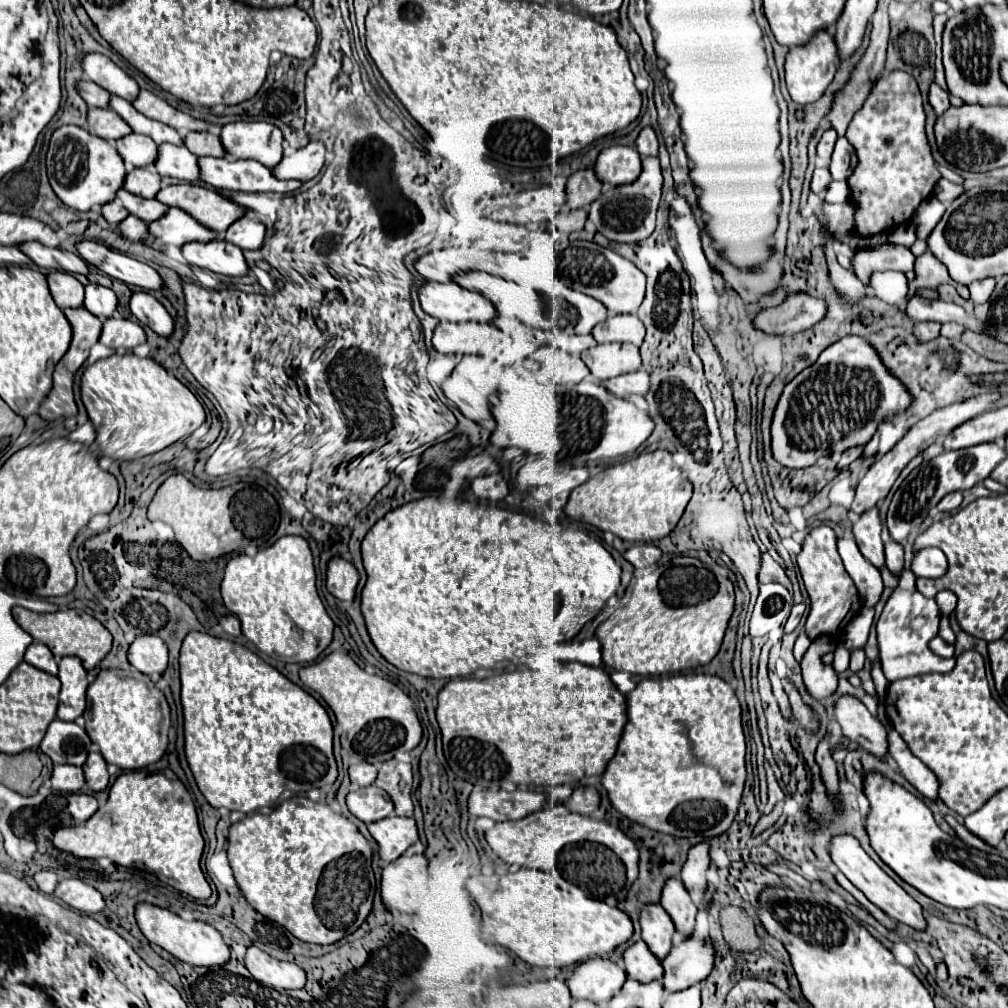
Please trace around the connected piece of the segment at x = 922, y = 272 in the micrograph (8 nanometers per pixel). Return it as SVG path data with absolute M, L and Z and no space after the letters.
M929 250L917 258L915 262L915 278L909 280L909 292L917 292L921 288L939 288L941 284L951 284L955 287L959 295L968 300L970 298L969 289L959 282L955 282L949 272L947 272L947 266L941 264Z

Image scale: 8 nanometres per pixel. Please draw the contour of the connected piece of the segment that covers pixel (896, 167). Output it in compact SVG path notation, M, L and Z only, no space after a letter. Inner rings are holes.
M897 72L897 76L881 76L875 82L875 88L871 96L865 100L863 108L851 120L847 130L847 140L855 146L857 158L859 158L857 168L847 180L851 190L851 204L855 208L853 234L857 238L867 238L879 232L889 232L891 228L897 228L899 224L909 222L917 206L931 196L935 182L941 178L939 170L935 168L935 160L931 156L931 148L925 136L925 112L923 112L921 94L913 76L905 72Z

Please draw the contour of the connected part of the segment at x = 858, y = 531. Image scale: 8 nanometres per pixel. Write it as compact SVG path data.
M871 508L869 512L863 512L861 518L853 524L853 532L855 532L861 554L873 566L883 568L885 566L885 554L883 554L883 540L881 540L879 510Z

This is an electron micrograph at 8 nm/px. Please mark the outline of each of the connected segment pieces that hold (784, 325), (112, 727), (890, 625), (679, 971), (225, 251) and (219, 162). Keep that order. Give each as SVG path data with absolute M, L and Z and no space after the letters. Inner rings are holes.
M795 294L787 302L783 302L777 308L761 310L753 324L767 332L767 334L795 334L807 328L813 328L813 324L821 322L827 314L825 300L817 300L805 294Z
M101 670L95 682L87 688L87 698L91 702L91 732L89 738L99 746L101 756L107 764L115 764L121 770L139 770L145 768L165 754L167 748L167 732L171 726L171 712L169 704L161 690L141 674L139 670Z
M907 568L901 574L901 580L891 594L891 598L885 604L885 610L877 622L877 640L879 640L879 658L883 664L885 678L889 682L917 676L917 674L929 674L929 672L951 672L955 666L955 660L945 660L931 652L929 640L939 632L939 620L941 612L933 598L925 598L921 592L917 592L917 576Z
M687 936L679 940L663 960L665 990L685 990L703 982L715 966L715 946L711 940L697 940Z
M211 240L211 242L189 242L181 246L183 258L199 268L225 274L225 276L245 276L249 266L243 258L241 248L229 244L227 240Z
M201 156L201 182L215 190L243 190L243 192L293 192L299 190L297 180L277 180L269 168L255 160L229 160Z

